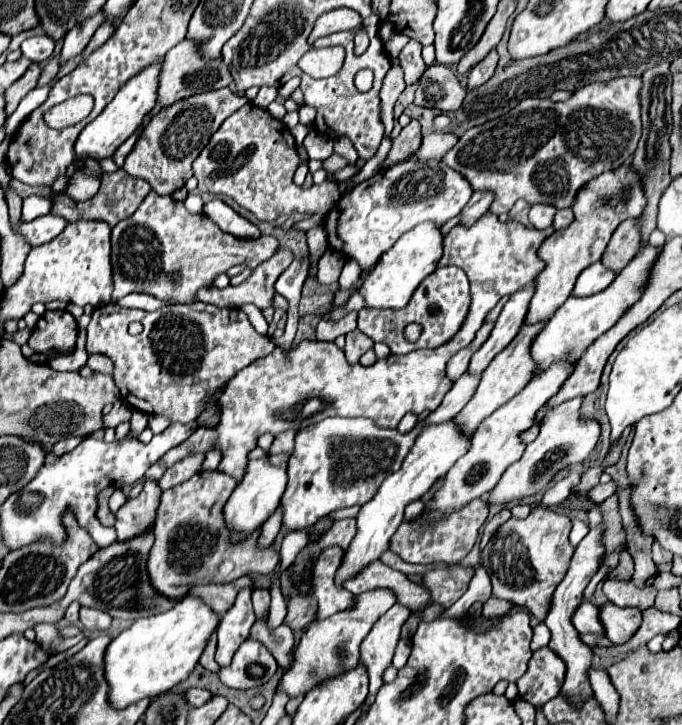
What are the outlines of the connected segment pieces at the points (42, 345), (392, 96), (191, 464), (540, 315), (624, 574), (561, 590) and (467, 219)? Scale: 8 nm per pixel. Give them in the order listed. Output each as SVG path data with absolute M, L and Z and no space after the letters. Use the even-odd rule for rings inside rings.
M54 310L40 316L28 340L28 346L36 352L54 352L58 356L70 356L76 348L78 324L68 310Z
M392 66L384 78L384 86L380 90L380 100L382 100L382 122L386 128L386 134L392 132L394 126L394 104L398 100L398 96L402 94L402 90L406 88L404 78L402 78L402 68L400 66Z
M194 454L194 456L188 456L180 462L176 462L172 468L166 470L166 474L162 476L162 480L158 482L162 490L168 490L168 488L174 488L186 480L190 480L202 466L202 460L204 460L204 454Z
M622 166L612 172L604 172L598 178L590 180L580 190L578 202L574 204L576 220L568 228L550 234L542 242L542 248L538 248L538 256L544 258L546 266L534 280L534 296L530 300L530 308L528 308L524 324L546 322L550 316L554 316L554 312L560 308L560 304L566 302L566 298L572 294L578 274L602 256L602 252L604 252L612 232L618 228L618 224L628 218L638 218L642 214L644 206L646 206L646 198L642 192L640 176L636 174L636 170L630 172L628 166ZM604 200L610 200L610 204L604 206L602 204Z
M620 550L620 562L618 566L614 566L608 574L608 578L616 578L616 580L628 580L632 578L634 572L634 560L630 558L630 554L626 550Z
M596 526L592 528L584 540L578 544L574 556L572 556L572 564L564 576L564 580L560 582L560 586L556 588L554 592L554 598L552 598L552 606L550 606L550 612L544 620L544 624L550 628L552 632L552 640L550 640L550 648L564 660L566 664L566 678L564 678L564 684L562 684L562 690L560 694L568 698L570 704L574 706L582 706L590 696L592 696L592 688L590 688L590 680L588 680L588 670L592 666L592 650L588 644L584 644L580 640L580 634L578 630L574 630L574 624L572 624L572 616L578 608L578 604L582 602L582 592L584 588L588 586L588 582L592 580L592 576L598 572L598 560L600 556L604 554L604 548L600 544L600 536L602 536L602 530L604 526Z
M474 192L472 198L468 200L468 204L462 208L460 216L460 224L462 226L472 226L480 216L484 216L490 208L492 202L492 192Z

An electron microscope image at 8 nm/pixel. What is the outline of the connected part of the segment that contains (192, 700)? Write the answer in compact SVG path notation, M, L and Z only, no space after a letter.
M192 688L192 690L184 692L184 698L186 698L186 702L188 702L190 706L200 706L200 704L204 704L210 696L212 696L212 694L210 694L208 690L200 690L200 688Z

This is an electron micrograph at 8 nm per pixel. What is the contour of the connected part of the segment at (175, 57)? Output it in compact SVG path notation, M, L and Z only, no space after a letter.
M182 40L180 44L176 44L168 54L166 60L162 62L162 70L158 76L158 98L156 102L162 108L168 108L170 104L190 98L194 94L206 92L206 90L216 90L216 88L224 88L232 82L232 76L226 68L226 64L222 60L204 60L202 56L198 56L194 42L190 40Z

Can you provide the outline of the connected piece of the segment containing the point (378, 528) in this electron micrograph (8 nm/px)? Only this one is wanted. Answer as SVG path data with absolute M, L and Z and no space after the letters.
M444 422L444 424L428 424L422 434L416 438L416 444L412 446L412 450L408 452L408 456L404 458L402 466L398 472L386 476L386 480L380 484L376 496L366 502L358 516L356 516L356 536L352 538L350 546L344 552L342 564L336 570L336 586L342 588L342 580L350 580L350 576L356 576L362 568L366 568L366 564L372 564L374 560L378 560L390 544L390 538L394 536L394 532L398 530L398 526L404 522L404 508L422 498L436 480L440 480L448 468L466 452L466 448L470 446L470 440L466 436L462 436L462 432L456 428L456 422Z

